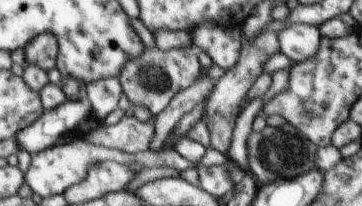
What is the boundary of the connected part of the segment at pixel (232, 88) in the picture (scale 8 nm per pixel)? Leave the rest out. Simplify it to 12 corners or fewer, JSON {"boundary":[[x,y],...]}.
{"boundary":[[278,33],[250,43],[209,93],[201,120],[210,145],[227,155],[239,107],[267,59],[281,53]]}

